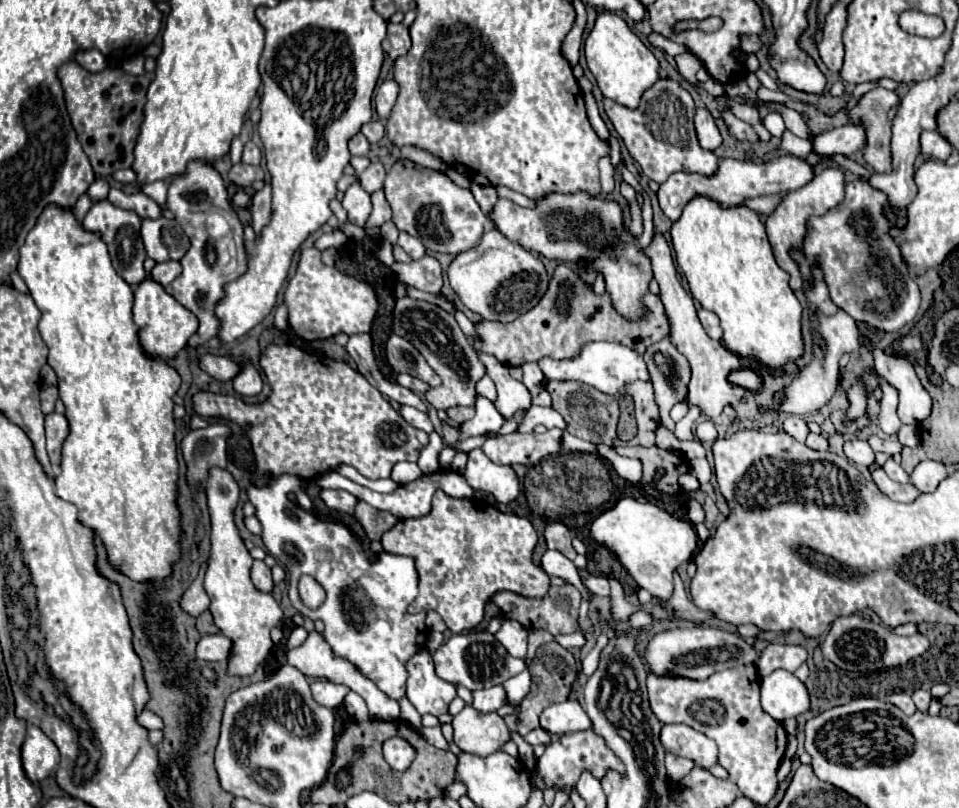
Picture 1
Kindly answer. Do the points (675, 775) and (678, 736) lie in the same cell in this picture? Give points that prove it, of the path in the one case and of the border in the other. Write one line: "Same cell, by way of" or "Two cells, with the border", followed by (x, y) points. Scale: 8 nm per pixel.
Two cells, with the border (666, 753), (676, 754), (677, 756), (690, 758), (696, 765)

